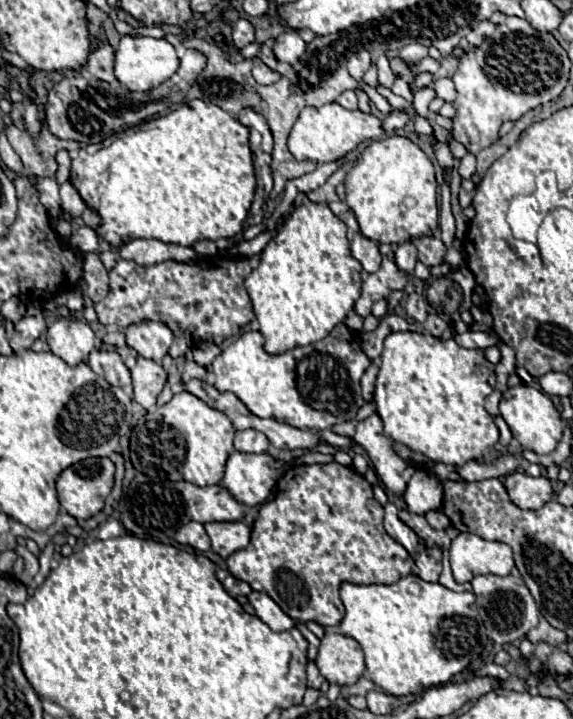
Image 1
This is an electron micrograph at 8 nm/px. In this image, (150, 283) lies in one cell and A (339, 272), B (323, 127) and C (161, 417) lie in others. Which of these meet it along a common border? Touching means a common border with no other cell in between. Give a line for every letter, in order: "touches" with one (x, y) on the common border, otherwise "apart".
A: touches (248, 293)
B: apart
C: apart

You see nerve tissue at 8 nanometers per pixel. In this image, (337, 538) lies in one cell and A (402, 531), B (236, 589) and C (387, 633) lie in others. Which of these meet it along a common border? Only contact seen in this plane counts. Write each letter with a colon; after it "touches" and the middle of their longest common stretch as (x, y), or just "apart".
A: touches (392, 537)
B: touches (247, 583)
C: touches (363, 584)

